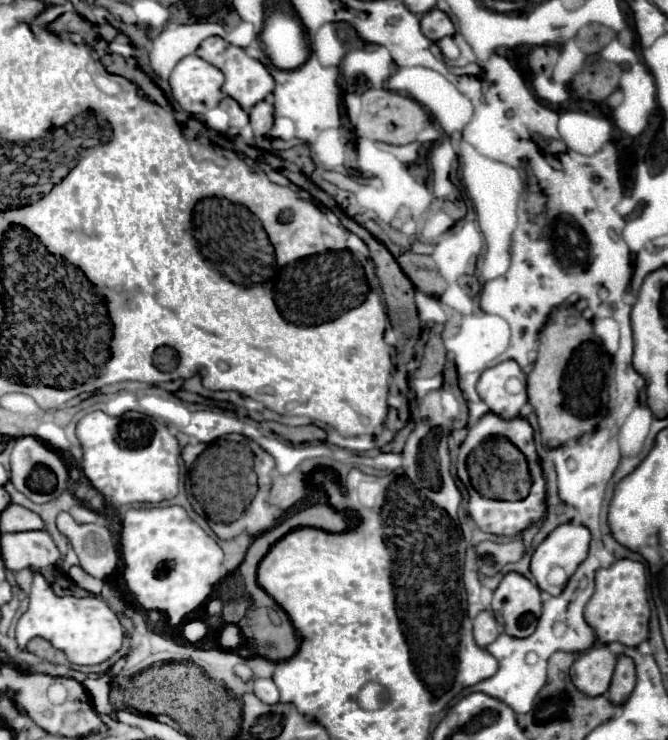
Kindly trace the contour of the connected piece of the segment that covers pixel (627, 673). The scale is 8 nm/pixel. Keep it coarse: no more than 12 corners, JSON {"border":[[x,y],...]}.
{"border":[[619,655],[609,699],[623,703],[635,687],[635,663]]}

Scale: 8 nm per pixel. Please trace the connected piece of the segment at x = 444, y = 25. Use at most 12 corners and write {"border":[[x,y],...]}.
{"border":[[439,9],[421,17],[425,37],[453,37],[455,25]]}

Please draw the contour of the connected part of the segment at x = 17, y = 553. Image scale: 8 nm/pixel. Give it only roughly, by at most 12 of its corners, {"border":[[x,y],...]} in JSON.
{"border":[[47,531],[3,533],[11,571],[55,579],[59,549]]}

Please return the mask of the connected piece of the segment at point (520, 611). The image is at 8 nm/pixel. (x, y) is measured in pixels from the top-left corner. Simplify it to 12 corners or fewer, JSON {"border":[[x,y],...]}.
{"border":[[507,573],[491,609],[505,633],[531,635],[541,591],[521,573]]}

